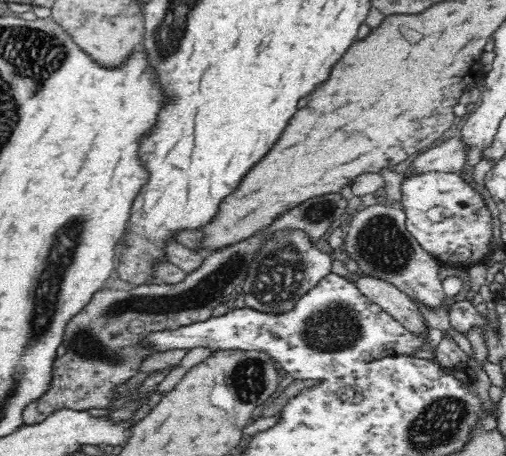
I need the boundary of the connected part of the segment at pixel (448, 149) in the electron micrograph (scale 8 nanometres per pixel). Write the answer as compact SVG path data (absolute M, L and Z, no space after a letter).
M459 133L450 134L444 142L429 148L416 157L411 169L404 175L423 174L429 172L455 173L463 171L467 159L467 146Z

